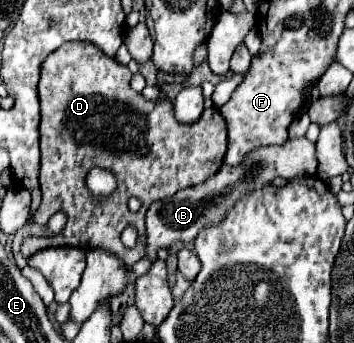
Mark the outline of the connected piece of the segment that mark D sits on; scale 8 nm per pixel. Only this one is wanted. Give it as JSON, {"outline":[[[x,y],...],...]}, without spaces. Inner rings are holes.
{"outline":[[[66,41],[60,45],[54,53],[50,53],[42,67],[40,67],[40,81],[38,81],[38,99],[40,99],[40,189],[42,189],[42,203],[36,209],[32,221],[36,225],[44,225],[48,217],[56,211],[64,211],[68,215],[68,223],[62,233],[40,239],[40,237],[26,237],[20,245],[22,257],[32,257],[32,253],[48,247],[78,247],[78,249],[104,249],[110,255],[118,257],[126,263],[126,267],[132,267],[136,261],[142,259],[142,241],[144,241],[144,215],[150,203],[158,199],[166,199],[174,195],[178,189],[198,185],[212,177],[226,155],[226,123],[220,117],[220,111],[216,107],[206,107],[200,121],[184,127],[178,125],[174,119],[172,103],[164,97],[158,97],[156,101],[144,99],[140,93],[136,93],[130,87],[132,73],[126,65],[120,65],[114,57],[108,57],[100,47],[86,43],[86,41]],[[150,121],[150,137],[142,137],[142,125],[148,125]],[[90,167],[102,167],[110,169],[116,175],[118,187],[114,191],[114,197],[106,197],[100,203],[90,203],[88,195],[84,195],[84,173]],[[138,197],[142,207],[136,213],[130,213],[128,199]],[[126,227],[138,229],[138,241],[136,247],[128,249],[120,241],[120,233]]]}

